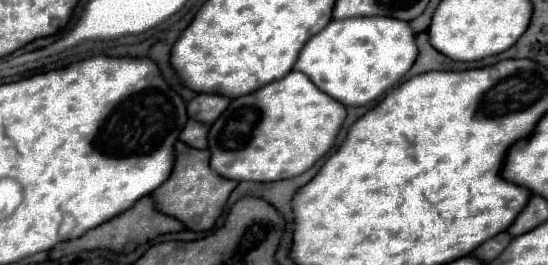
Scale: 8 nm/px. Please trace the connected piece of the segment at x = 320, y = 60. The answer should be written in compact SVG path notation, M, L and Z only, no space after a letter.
M371 16L331 20L301 48L295 70L309 76L309 80L321 92L329 94L343 106L363 106L393 88L403 78L403 74L407 74L415 60L417 46L411 26L403 20Z

